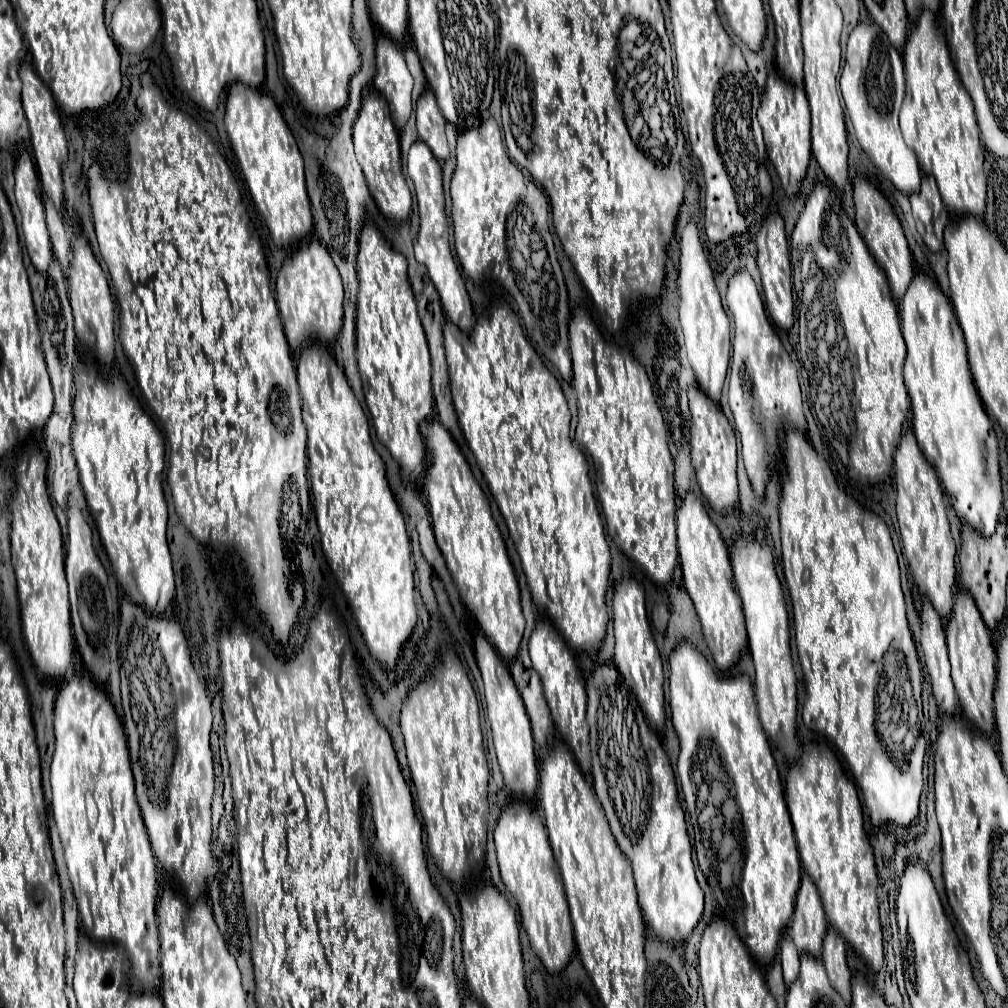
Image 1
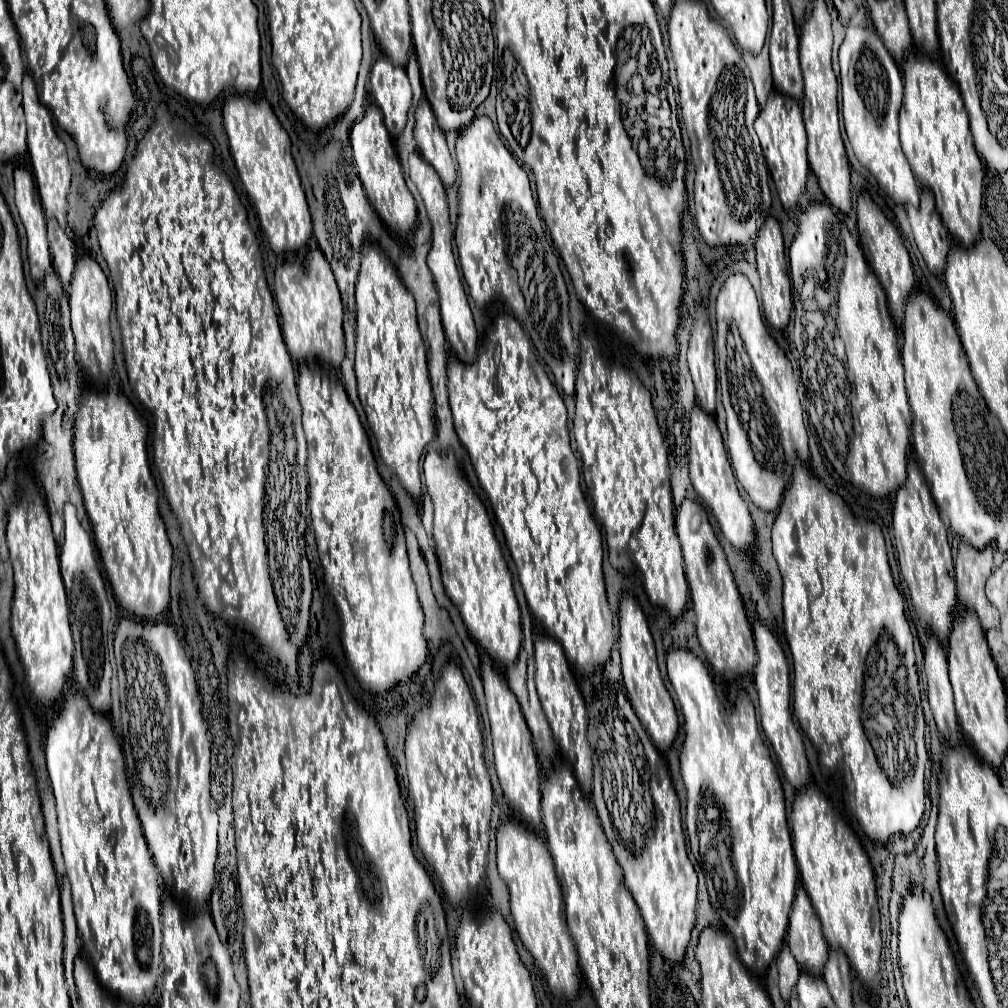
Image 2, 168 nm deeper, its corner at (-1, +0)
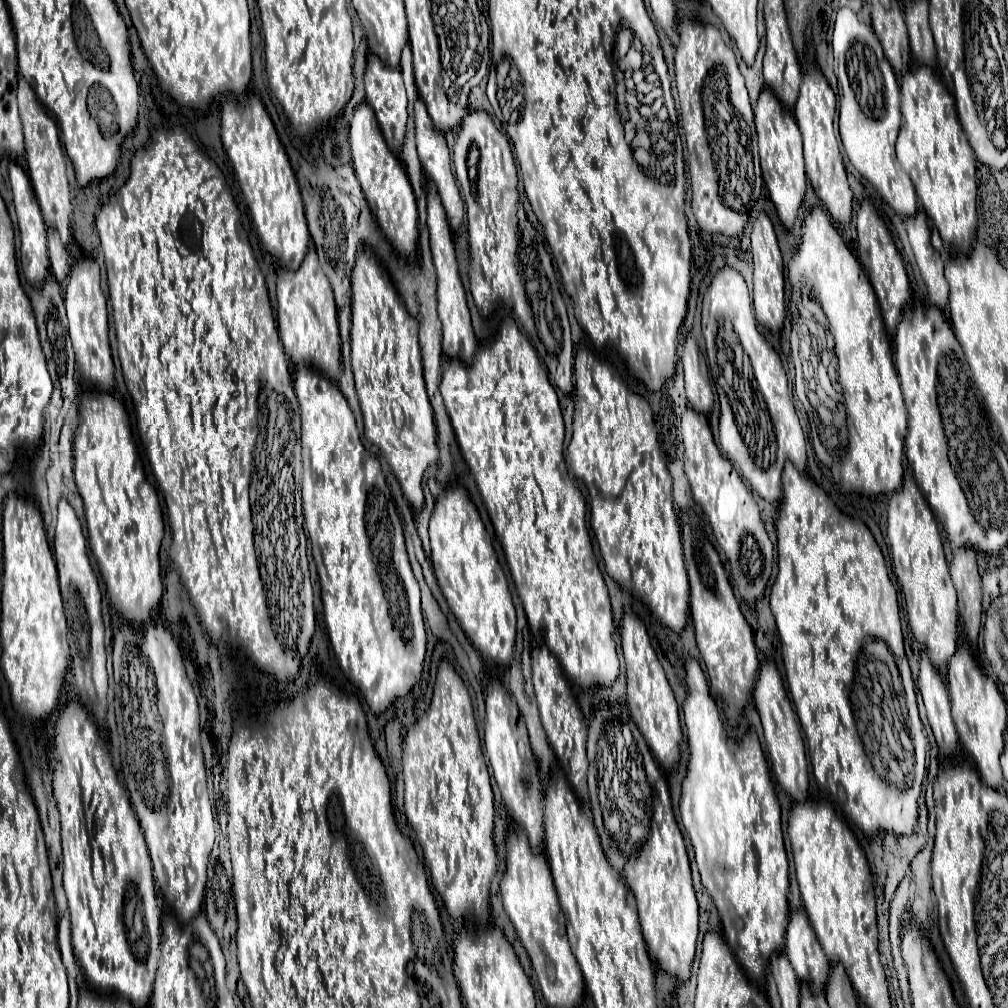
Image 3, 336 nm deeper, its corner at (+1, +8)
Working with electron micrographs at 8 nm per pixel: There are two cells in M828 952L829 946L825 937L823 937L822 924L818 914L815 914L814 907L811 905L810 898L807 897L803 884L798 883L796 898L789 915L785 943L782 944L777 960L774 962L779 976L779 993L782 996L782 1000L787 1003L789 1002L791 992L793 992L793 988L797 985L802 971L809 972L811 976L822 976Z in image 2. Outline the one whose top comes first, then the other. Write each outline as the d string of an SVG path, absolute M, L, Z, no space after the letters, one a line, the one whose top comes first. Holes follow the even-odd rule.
M798 883L796 898L789 915L785 942L802 971L822 976L829 946L823 937L822 924L815 914L803 884Z
M786 942L782 944L774 965L776 965L779 976L779 993L782 996L782 1000L788 1003L791 992L793 992L793 988L797 985L802 968L798 966Z

